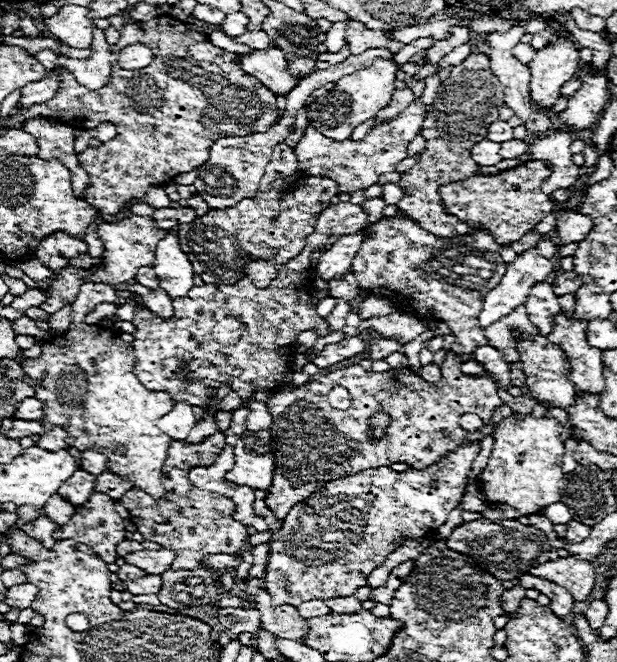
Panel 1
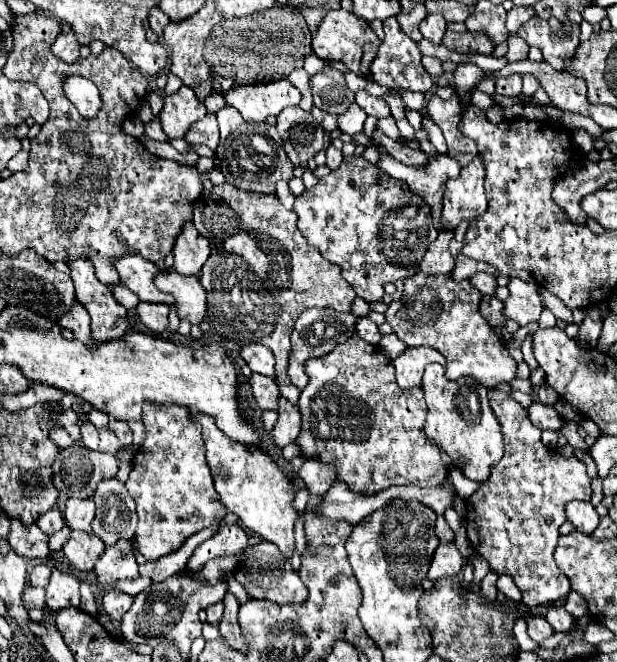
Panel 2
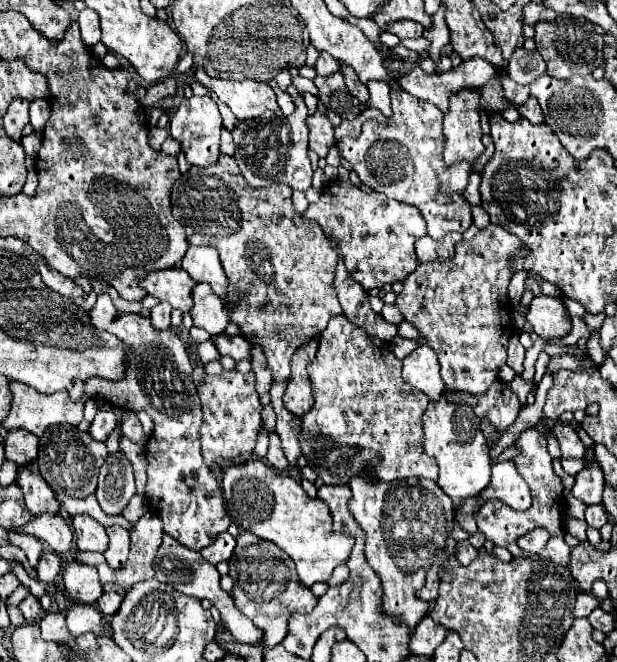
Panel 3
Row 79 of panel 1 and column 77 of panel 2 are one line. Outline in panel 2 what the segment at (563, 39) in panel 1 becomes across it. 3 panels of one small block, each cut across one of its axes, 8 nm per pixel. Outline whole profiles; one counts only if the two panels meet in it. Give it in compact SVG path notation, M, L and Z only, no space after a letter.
M72 532L62 552L72 568L88 572L94 568L94 560L104 552L104 542L90 532Z

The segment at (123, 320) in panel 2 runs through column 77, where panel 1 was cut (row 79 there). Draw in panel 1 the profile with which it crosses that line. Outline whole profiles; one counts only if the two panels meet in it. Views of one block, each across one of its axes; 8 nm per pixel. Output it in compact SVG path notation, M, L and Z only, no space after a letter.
M268 46L266 50L252 50L250 54L240 54L240 64L244 72L262 80L262 84L274 94L288 94L300 80L286 72L288 62L284 60L284 52L274 46Z

